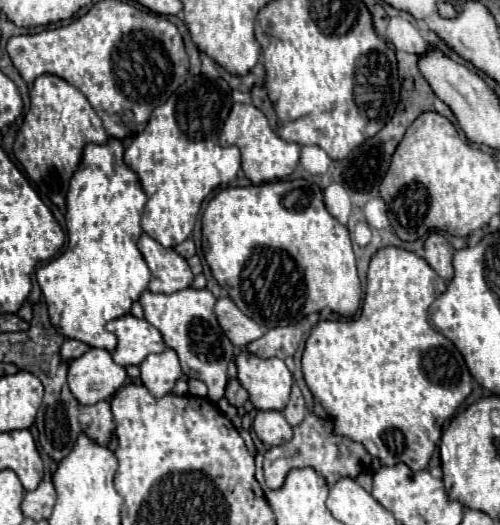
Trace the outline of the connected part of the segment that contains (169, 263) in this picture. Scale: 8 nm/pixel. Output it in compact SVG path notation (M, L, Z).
M142 233L138 239L138 249L152 273L150 291L152 293L176 293L192 285L192 271L174 249L162 247L158 241Z

